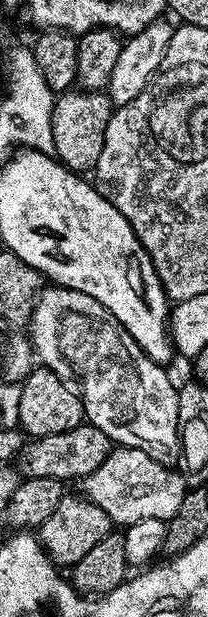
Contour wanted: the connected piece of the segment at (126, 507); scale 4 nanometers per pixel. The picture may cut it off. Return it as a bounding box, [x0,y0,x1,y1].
[83,446,187,528]

